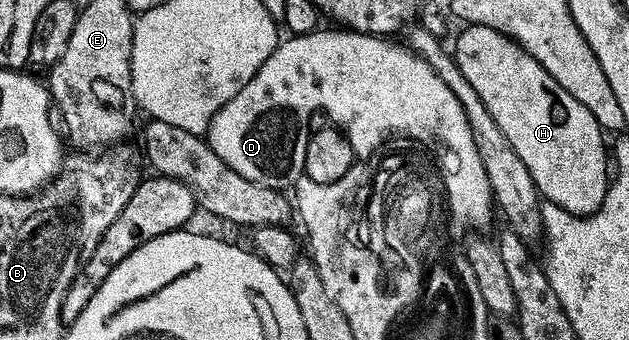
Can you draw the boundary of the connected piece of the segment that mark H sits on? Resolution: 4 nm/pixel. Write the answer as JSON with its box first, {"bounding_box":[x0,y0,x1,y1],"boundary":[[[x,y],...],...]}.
{"bounding_box":[452,24,608,216],"boundary":[[[471,24],[463,29],[454,48],[452,47],[454,61],[458,64],[460,74],[464,76],[468,86],[472,86],[472,90],[476,90],[480,102],[484,102],[488,114],[492,114],[492,122],[496,122],[496,126],[502,131],[504,138],[512,146],[512,150],[516,150],[520,162],[524,162],[528,174],[534,179],[534,185],[538,187],[539,197],[543,201],[551,200],[555,209],[571,212],[573,216],[589,216],[602,205],[602,199],[608,187],[608,148],[607,145],[606,148],[602,145],[604,130],[596,122],[596,118],[592,118],[592,110],[588,110],[588,106],[580,106],[580,102],[576,102],[576,98],[572,98],[572,94],[568,94],[568,90],[564,90],[562,83],[556,78],[552,78],[548,74],[548,70],[544,70],[544,66],[540,66],[540,62],[536,62],[536,58],[529,56],[514,40],[509,40],[504,34],[500,34],[497,28],[489,28],[483,24]]]}

